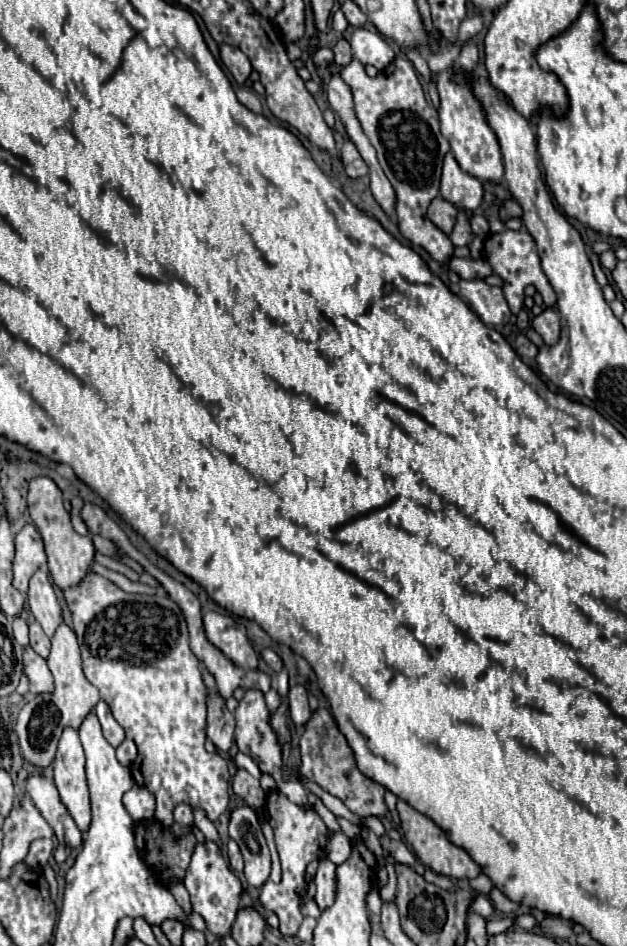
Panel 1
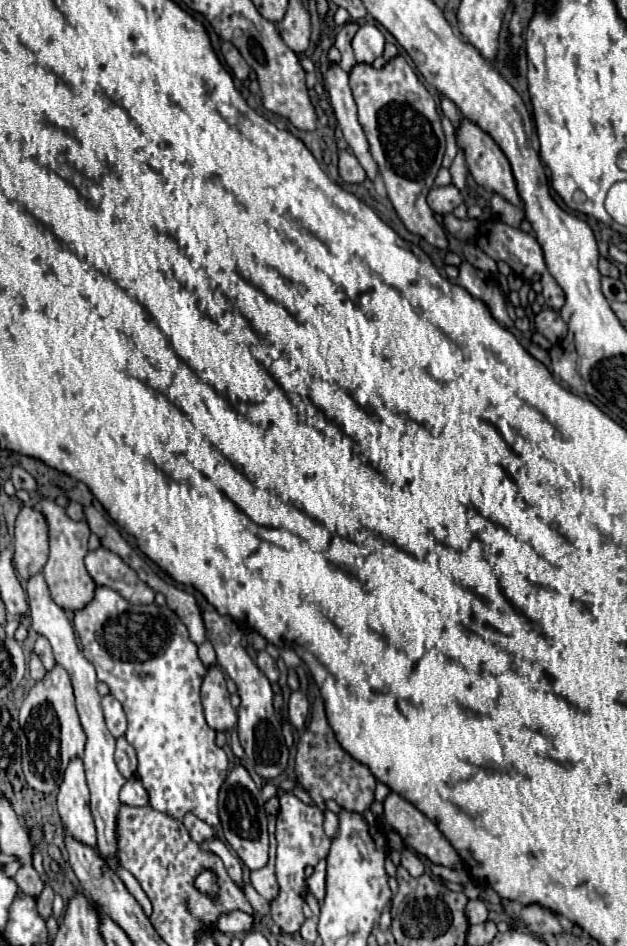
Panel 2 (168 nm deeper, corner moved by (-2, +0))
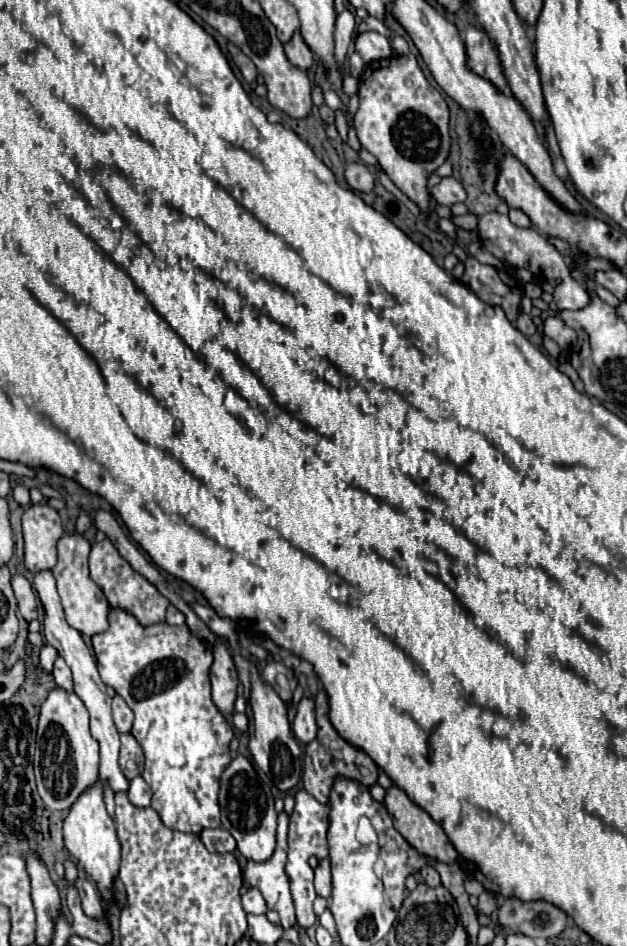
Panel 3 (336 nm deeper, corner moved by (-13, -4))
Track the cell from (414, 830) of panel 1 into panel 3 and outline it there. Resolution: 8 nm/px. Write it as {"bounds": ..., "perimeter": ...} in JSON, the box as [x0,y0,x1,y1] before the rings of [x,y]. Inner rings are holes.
{"bounds":[383,785,459,863],"perimeter":[[[391,785],[391,787],[385,791],[383,803],[385,803],[387,813],[389,813],[391,819],[393,819],[395,829],[397,829],[397,831],[407,839],[407,843],[413,845],[419,853],[429,855],[429,857],[433,857],[433,859],[437,859],[437,861],[441,861],[441,863],[455,863],[455,861],[457,861],[459,855],[457,855],[455,847],[449,843],[445,831],[441,829],[441,825],[435,823],[419,805],[415,805],[415,803],[405,795],[403,789]]]}

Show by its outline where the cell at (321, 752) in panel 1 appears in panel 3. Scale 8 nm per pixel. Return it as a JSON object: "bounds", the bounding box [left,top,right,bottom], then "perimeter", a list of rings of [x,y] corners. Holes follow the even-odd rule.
{"bounds":[303,691,379,803],"perimeter":[[[319,691],[317,697],[315,697],[315,711],[317,711],[317,727],[319,727],[319,733],[317,737],[307,745],[305,749],[305,765],[303,765],[303,785],[305,789],[319,801],[319,803],[327,803],[329,801],[329,791],[331,791],[331,785],[339,775],[343,777],[351,777],[367,787],[371,787],[373,783],[377,783],[377,775],[379,775],[379,767],[375,765],[375,761],[359,747],[353,747],[351,743],[347,743],[337,731],[335,727],[331,725],[329,721],[329,705],[327,705],[327,695],[325,691]]]}

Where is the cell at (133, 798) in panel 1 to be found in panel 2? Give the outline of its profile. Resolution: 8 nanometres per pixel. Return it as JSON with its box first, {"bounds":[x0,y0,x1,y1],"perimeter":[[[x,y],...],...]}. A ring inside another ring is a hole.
{"bounds":[120,777,148,807],"perimeter":[[[130,777],[128,783],[120,791],[120,801],[124,805],[142,807],[142,805],[148,805],[148,793],[146,793],[146,789],[142,787],[142,783],[136,777]]]}

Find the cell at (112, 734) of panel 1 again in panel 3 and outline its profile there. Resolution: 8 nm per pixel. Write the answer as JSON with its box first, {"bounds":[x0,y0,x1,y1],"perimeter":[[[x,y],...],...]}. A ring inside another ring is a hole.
{"bounds":[113,697,133,733],"perimeter":[[[113,697],[113,721],[119,733],[129,733],[133,727],[133,711],[127,707],[123,697]]]}

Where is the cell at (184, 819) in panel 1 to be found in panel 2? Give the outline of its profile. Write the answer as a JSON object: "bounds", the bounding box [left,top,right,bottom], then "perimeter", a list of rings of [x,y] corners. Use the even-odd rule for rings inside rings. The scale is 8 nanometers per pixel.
{"bounds":[182,813,214,843],"perimeter":[[[188,813],[188,815],[184,815],[182,821],[184,821],[190,837],[192,837],[196,843],[200,843],[200,841],[204,841],[204,839],[214,839],[214,829],[212,829],[210,825],[206,825],[204,821],[196,819],[196,815]]]}

